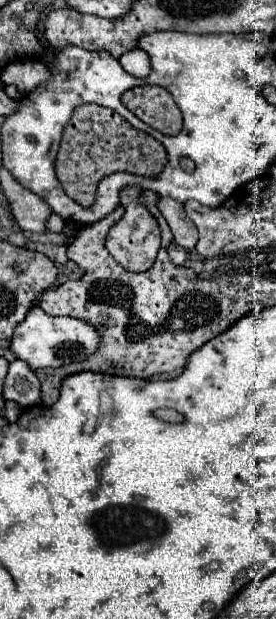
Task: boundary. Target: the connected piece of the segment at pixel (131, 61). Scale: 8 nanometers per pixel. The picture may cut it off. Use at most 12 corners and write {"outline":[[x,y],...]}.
{"outline":[[140,48],[120,56],[128,74],[144,78],[150,72],[150,58]]}

